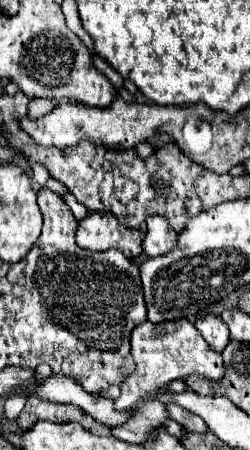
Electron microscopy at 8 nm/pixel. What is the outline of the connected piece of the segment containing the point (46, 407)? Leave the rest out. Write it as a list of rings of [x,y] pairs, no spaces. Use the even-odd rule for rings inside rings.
[[[27,397],[25,407],[17,419],[17,425],[27,431],[35,421],[53,421],[53,423],[63,423],[63,421],[79,421],[81,411],[79,409],[65,409],[67,405],[61,403],[51,403],[47,399],[39,397]]]

